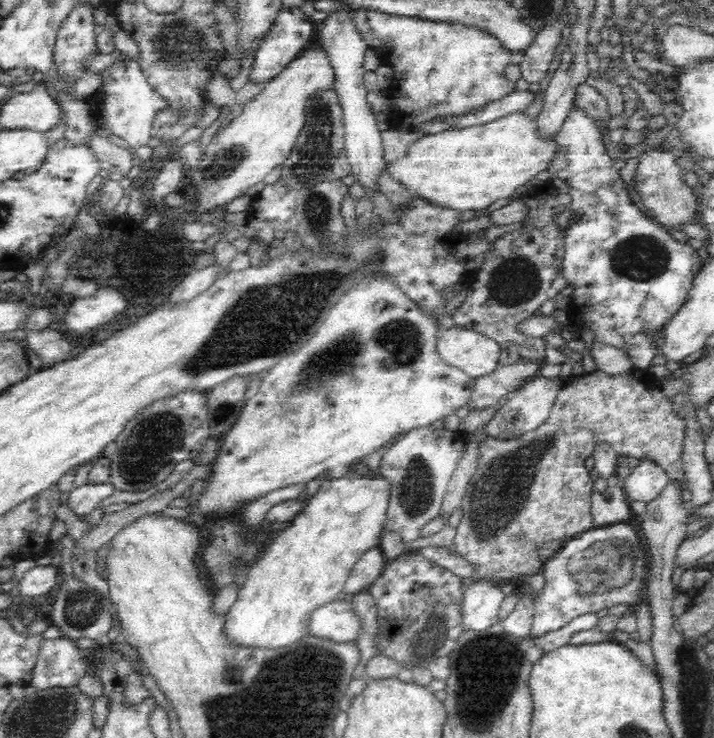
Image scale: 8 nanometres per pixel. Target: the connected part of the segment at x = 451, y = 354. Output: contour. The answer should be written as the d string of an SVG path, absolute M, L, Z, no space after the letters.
M455 324L437 338L437 351L445 363L456 365L472 376L490 372L497 366L498 345L493 338L470 327Z

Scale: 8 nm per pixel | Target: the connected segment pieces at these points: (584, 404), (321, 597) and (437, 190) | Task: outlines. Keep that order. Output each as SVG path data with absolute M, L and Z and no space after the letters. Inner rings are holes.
M633 366L625 371L617 372L616 374L610 374L599 369L588 374L584 374L577 381L568 380L564 390L560 392L550 416L542 423L540 426L533 428L532 430L523 432L515 437L500 437L498 434L488 433L483 436L483 439L479 440L479 443L475 446L475 470L472 478L470 478L468 487L464 493L464 497L461 503L461 509L464 513L460 524L456 527L456 536L454 536L453 544L456 545L456 551L466 559L478 563L480 568L476 570L476 575L491 575L496 574L500 577L500 581L503 582L506 579L512 581L518 581L519 577L523 574L533 574L540 571L540 564L542 561L538 561L537 558L537 548L533 546L536 545L543 546L548 541L554 539L565 538L576 535L577 533L583 532L592 528L590 525L590 496L593 492L592 480L588 472L586 465L584 466L584 456L590 454L590 450L593 449L593 444L595 440L603 440L611 448L616 449L621 455L626 455L628 457L636 457L642 455L650 455L660 467L666 472L669 479L669 484L676 489L676 505L684 511L688 511L694 507L694 494L692 494L691 482L688 481L688 476L684 471L683 462L681 461L681 442L682 442L682 419L678 416L678 412L674 410L673 401L660 390L660 384L658 384L655 374L648 370L648 368L639 368ZM520 530L525 530L532 534L533 540L526 547L518 547L516 543L510 541L510 536L520 532Z
M372 471L367 475L351 475L343 478L336 478L336 480L330 477L324 481L318 492L310 498L305 506L305 510L299 513L294 519L288 523L288 528L283 530L281 534L268 545L267 552L263 557L263 560L252 570L250 574L250 580L242 586L242 590L239 590L237 597L234 599L230 610L224 616L224 620L220 622L220 637L219 637L219 650L225 650L225 652L238 652L238 650L279 650L290 648L294 646L298 641L312 635L312 618L314 614L324 604L330 604L333 600L342 597L343 586L345 585L346 577L350 572L350 569L356 563L356 560L360 559L367 551L372 548L378 547L381 542L381 536L384 534L384 524L387 518L387 506L388 506L388 483L384 482L377 471Z
M526 109L513 110L488 122L471 125L444 131L421 141L404 160L388 165L388 169L400 182L414 187L416 191L432 197L438 203L462 210L476 210L499 198L512 195L524 184L532 182L542 170L550 168L552 162L567 151L558 134L551 134L546 128L543 130L538 117L528 114Z

